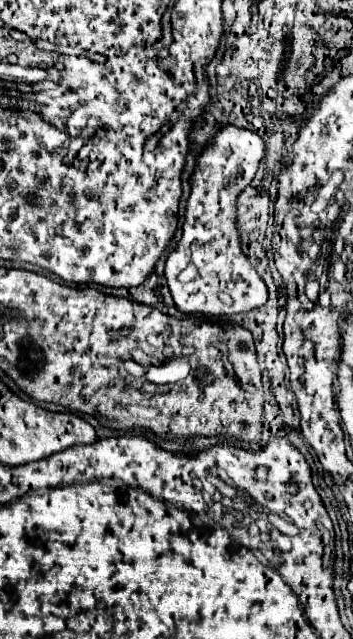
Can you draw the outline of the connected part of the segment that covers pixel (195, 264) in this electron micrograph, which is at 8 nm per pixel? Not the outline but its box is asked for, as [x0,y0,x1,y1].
[165,125,267,315]

